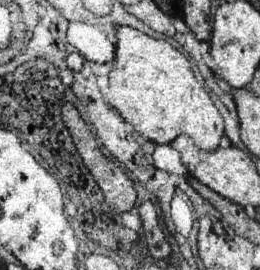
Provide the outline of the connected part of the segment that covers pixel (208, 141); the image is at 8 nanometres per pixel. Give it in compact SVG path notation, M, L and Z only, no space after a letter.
M130 26L118 28L116 60L106 98L140 136L156 144L172 144L180 134L188 134L198 148L212 152L224 136L222 114L196 78L188 58L166 40L154 40Z

